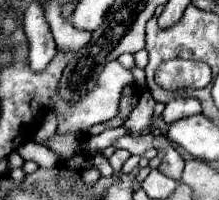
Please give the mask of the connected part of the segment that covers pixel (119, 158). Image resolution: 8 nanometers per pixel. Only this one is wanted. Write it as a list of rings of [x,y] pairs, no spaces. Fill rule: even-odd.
[[[117,149],[117,151],[115,151],[111,157],[109,157],[111,167],[115,169],[115,173],[119,173],[119,171],[121,171],[123,163],[125,163],[129,157],[131,157],[131,153],[129,153],[129,151],[123,151],[123,149]]]

